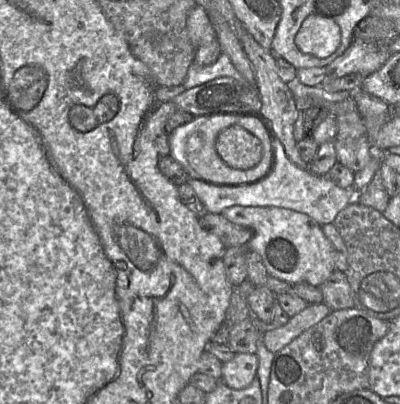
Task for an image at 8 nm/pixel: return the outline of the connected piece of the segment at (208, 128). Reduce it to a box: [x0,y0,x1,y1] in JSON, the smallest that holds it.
[186,113,270,185]

